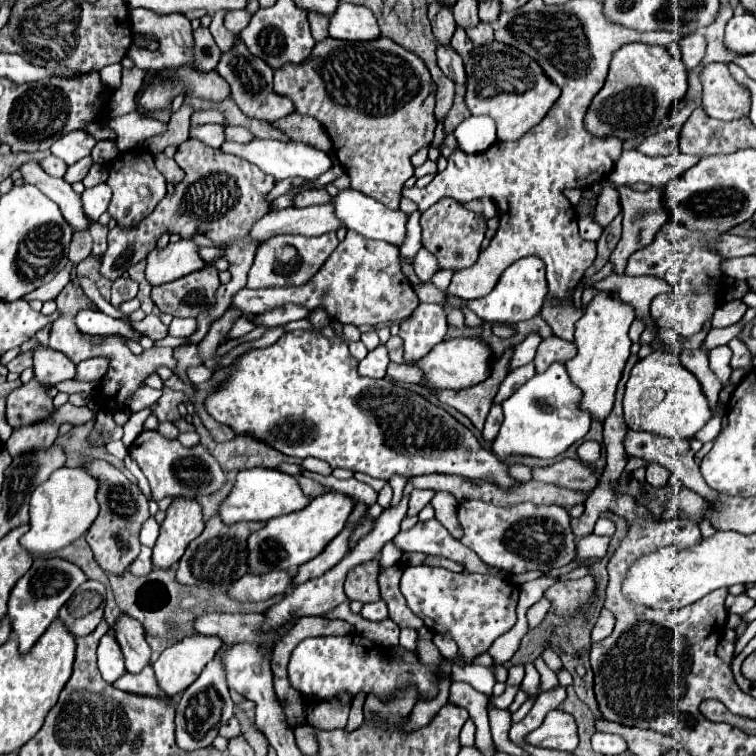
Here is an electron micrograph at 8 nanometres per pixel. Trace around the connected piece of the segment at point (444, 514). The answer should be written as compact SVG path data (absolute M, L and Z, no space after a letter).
M437 492L433 502L435 506L435 518L449 530L449 534L455 538L455 540L461 540L463 536L463 530L457 522L457 508L459 508L459 502L453 500L453 496L449 496L447 492Z

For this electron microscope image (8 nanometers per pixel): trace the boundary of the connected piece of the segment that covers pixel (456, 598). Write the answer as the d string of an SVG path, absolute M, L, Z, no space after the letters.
M407 566L401 576L401 594L409 610L433 632L449 632L465 658L486 652L491 644L515 624L517 586L491 574L455 574L445 568Z

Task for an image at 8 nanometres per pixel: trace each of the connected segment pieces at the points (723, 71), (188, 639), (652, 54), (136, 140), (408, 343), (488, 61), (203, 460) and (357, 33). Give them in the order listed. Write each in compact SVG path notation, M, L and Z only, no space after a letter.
M709 64L701 72L703 110L717 120L739 120L749 116L751 92L735 82L725 64Z
M191 634L167 646L159 660L153 662L155 678L161 690L171 698L189 688L221 646L223 640L219 636L203 634Z
M625 44L615 52L605 86L589 106L589 112L585 116L585 128L601 138L617 136L625 140L649 132L653 114L653 132L655 132L657 126L669 114L671 104L675 100L681 100L685 92L687 92L687 68L681 58L671 56L665 46Z
M129 112L125 116L113 118L109 126L117 132L117 148L119 152L129 152L155 134L163 134L167 130L167 124L157 124L157 120L149 120L145 116L139 116L137 112Z
M419 304L417 312L401 324L399 336L405 344L405 360L421 360L435 344L445 340L447 318L437 304Z
M497 40L487 46L475 46L465 62L465 72L467 108L475 116L491 116L497 122L497 138L503 142L517 140L525 134L525 130L539 124L561 92L559 86L545 76L535 60L531 60L525 52L519 52L517 48L511 48Z
M141 432L137 436L137 440L131 444L129 454L137 460L141 472L149 480L155 500L161 500L167 496L169 498L209 496L209 494L219 492L223 488L223 484L227 482L223 468L219 466L219 462L213 458L213 454L203 444L187 448L179 440L163 438L159 432Z
M341 2L337 12L329 18L329 36L349 42L369 42L381 36L377 18L367 6Z

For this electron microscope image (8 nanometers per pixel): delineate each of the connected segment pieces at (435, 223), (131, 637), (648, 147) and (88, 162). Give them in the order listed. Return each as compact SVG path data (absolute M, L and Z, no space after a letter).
M439 200L435 206L431 206L421 214L421 230L423 230L423 246L439 260L439 266L461 270L477 262L479 248L487 230L487 220L483 218L483 214L471 212L461 204L457 204L455 200Z
M121 614L121 620L117 620L115 638L125 654L127 672L137 674L147 664L151 664L151 646L145 640L145 630L139 620Z
M671 126L667 130L661 130L653 136L647 136L637 150L647 154L647 156L667 156L667 154L675 154L677 152L677 142L679 142L679 134L681 128Z
M87 156L69 166L63 178L71 185L75 182L82 181L92 165L93 161L91 156Z

